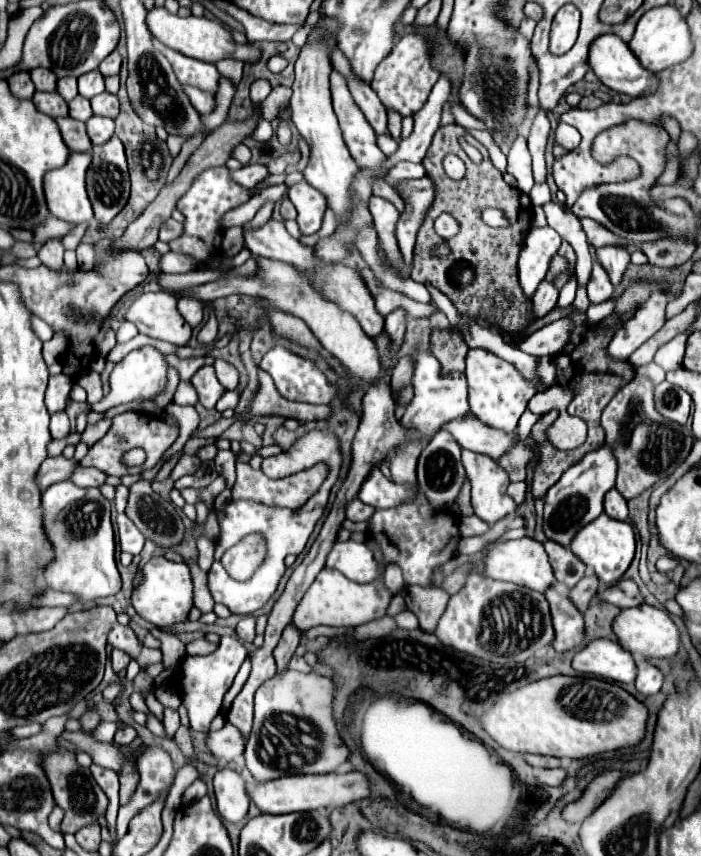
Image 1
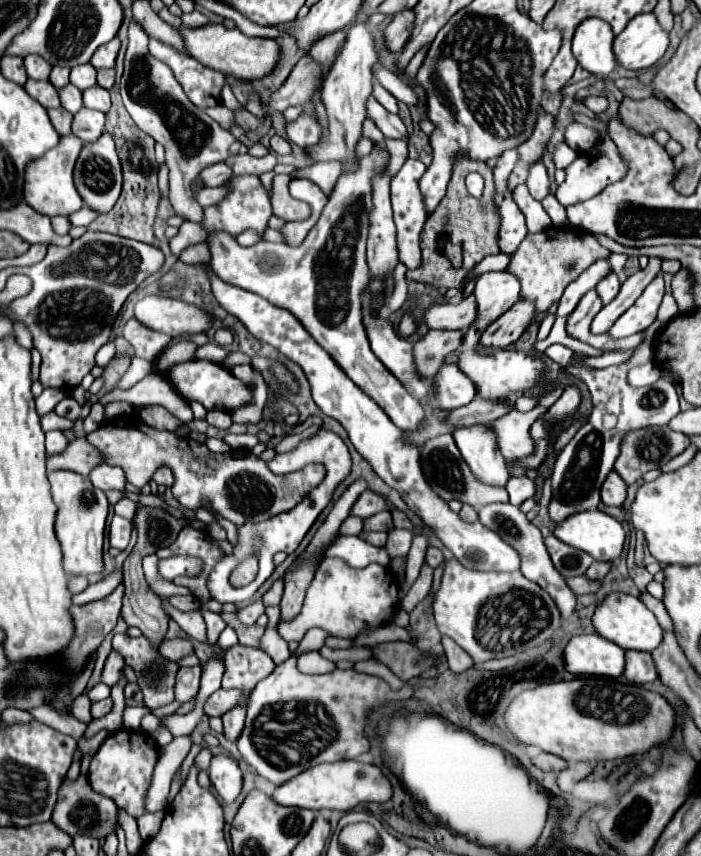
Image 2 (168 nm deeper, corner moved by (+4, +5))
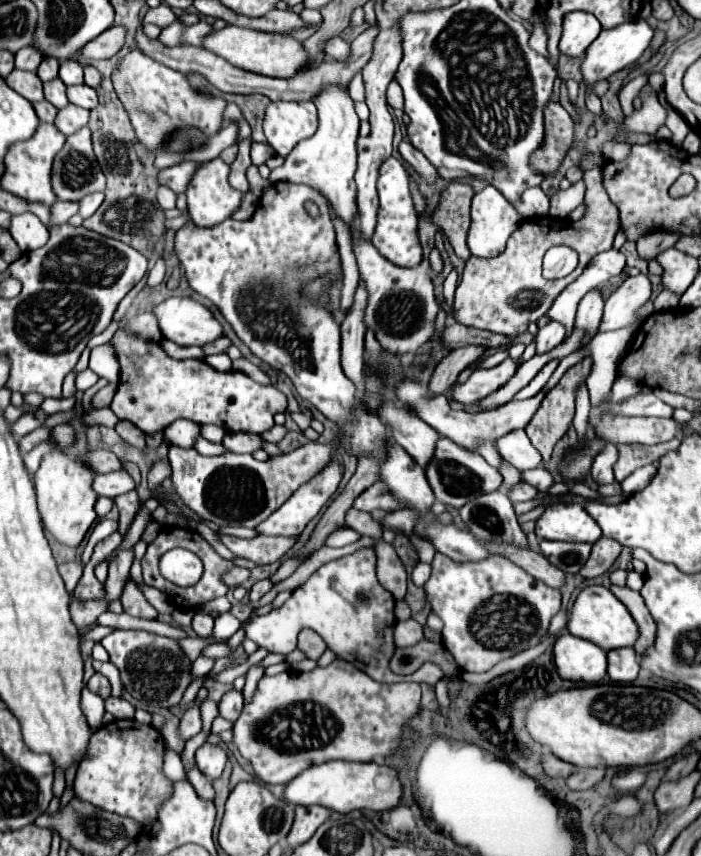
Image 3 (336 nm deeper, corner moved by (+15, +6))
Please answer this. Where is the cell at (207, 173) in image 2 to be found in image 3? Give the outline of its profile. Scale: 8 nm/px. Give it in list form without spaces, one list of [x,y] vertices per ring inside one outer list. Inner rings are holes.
[[[183,161],[181,165],[173,165],[169,169],[163,169],[157,173],[157,183],[163,187],[169,187],[175,193],[183,193],[185,185],[189,183],[189,177],[195,173],[199,163]]]

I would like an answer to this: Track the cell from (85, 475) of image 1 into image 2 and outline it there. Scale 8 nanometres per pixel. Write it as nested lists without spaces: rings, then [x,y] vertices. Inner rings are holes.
[[[98,464],[92,468],[92,472],[88,474],[88,480],[100,488],[100,490],[124,490],[126,486],[126,478],[120,466],[108,466],[108,464]]]

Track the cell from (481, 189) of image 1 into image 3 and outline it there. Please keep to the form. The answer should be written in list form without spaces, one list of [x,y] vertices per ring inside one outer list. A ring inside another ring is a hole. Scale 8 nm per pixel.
[[[451,183],[443,193],[439,207],[433,215],[433,221],[445,231],[455,253],[461,259],[469,259],[467,249],[467,231],[469,231],[469,207],[471,207],[473,189],[467,183]]]

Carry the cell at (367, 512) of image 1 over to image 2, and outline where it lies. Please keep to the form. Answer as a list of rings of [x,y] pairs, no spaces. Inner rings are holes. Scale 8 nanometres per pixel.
[[[366,490],[356,500],[356,504],[352,508],[352,514],[360,516],[360,518],[368,518],[368,516],[372,516],[376,512],[382,512],[382,510],[386,510],[384,500],[378,494],[372,494],[372,490]]]

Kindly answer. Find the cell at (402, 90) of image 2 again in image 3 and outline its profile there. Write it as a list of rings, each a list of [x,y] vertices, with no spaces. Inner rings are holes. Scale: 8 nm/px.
[[[331,37],[329,41],[325,41],[323,51],[325,51],[327,59],[347,59],[349,43],[345,43],[341,37]]]

